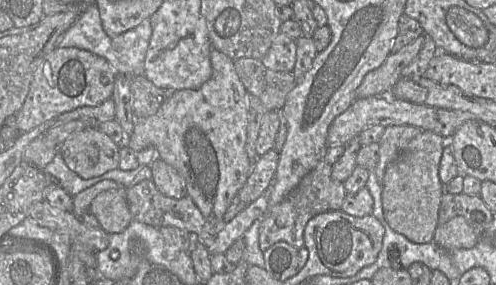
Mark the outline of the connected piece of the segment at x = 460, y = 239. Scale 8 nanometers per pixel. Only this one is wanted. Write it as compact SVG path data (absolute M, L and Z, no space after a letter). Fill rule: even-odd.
M456 216L438 225L433 238L434 243L446 250L471 249L479 240L480 235L462 216Z

